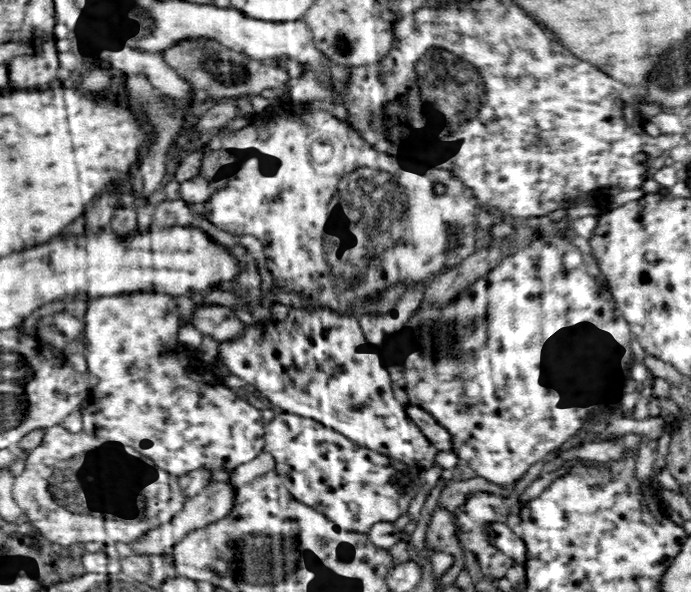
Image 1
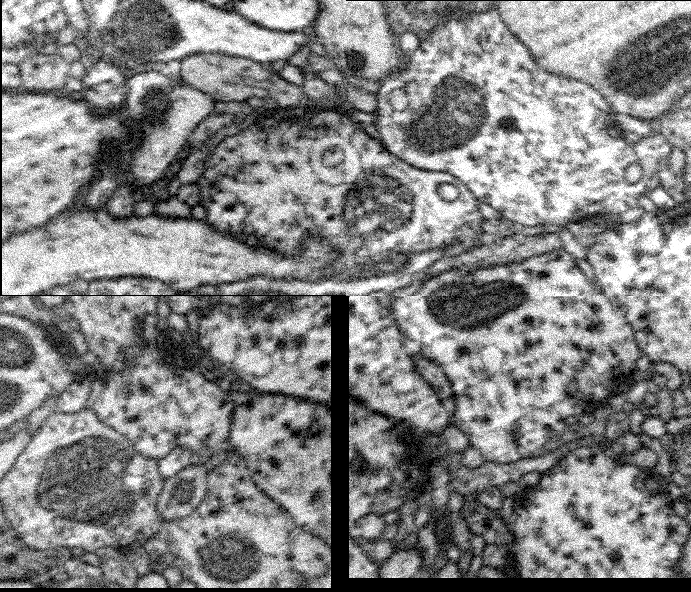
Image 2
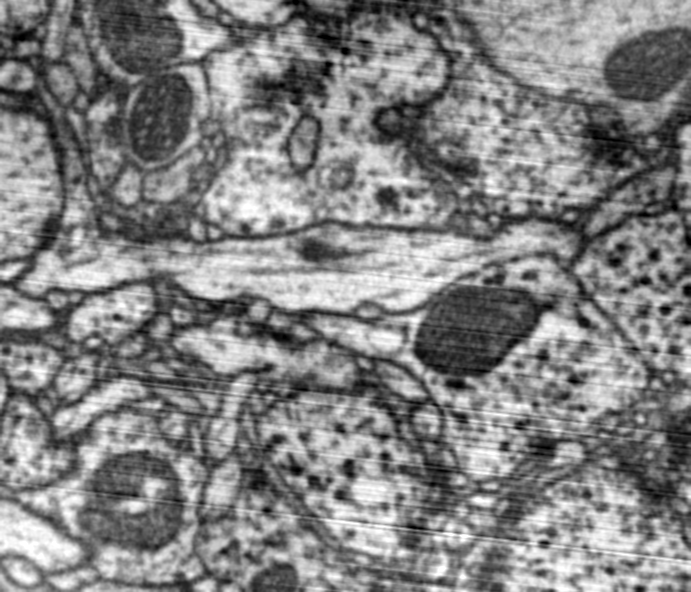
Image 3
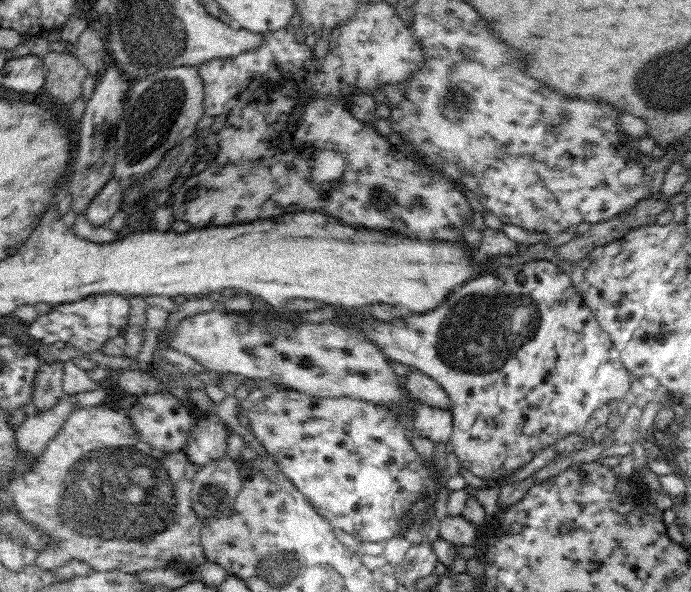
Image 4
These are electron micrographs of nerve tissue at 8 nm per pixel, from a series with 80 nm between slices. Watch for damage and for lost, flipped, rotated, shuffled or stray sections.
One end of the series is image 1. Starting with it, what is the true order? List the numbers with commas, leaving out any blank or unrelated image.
1, 2, 4, 3

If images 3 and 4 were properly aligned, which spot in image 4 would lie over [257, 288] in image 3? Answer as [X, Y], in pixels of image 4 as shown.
[234, 276]

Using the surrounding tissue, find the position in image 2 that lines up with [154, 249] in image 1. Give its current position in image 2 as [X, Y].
[149, 238]

